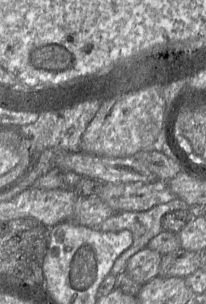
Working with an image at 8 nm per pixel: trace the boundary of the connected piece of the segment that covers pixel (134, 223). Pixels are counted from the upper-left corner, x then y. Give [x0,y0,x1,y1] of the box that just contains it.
[99,198,189,275]

